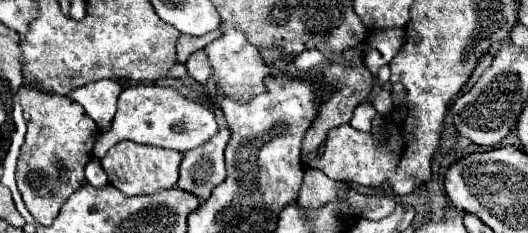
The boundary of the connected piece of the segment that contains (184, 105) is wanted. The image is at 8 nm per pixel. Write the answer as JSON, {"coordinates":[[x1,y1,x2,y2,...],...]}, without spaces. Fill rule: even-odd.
{"coordinates":[[135,85,125,87,117,101,117,113,113,117,113,125,97,138,93,147,93,156,102,159,109,149,119,141,135,141,143,145,155,145,175,151,191,151,205,141,217,135,217,121,209,107,189,101,177,89,159,87,159,85]]}

